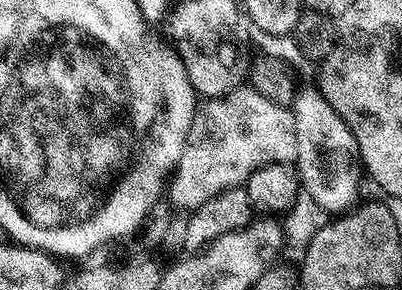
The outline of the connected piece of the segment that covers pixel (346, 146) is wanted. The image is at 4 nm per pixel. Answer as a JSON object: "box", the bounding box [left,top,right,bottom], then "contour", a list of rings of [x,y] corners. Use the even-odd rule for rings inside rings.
{"box":[292,87,360,215],"contour":[[[317,87],[301,88],[294,100],[292,112],[296,123],[298,152],[296,172],[301,188],[306,189],[316,203],[330,215],[349,210],[359,200],[357,197],[360,158],[358,144],[352,131],[344,123],[344,119],[340,119],[340,115],[332,111],[332,107],[324,99],[322,90]]]}

